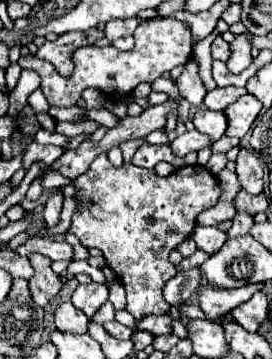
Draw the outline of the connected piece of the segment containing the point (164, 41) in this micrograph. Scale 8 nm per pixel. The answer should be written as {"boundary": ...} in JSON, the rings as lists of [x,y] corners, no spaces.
{"boundary":[[[155,17],[141,21],[135,29],[135,47],[131,51],[119,51],[113,45],[107,47],[81,47],[73,53],[73,75],[63,77],[51,63],[37,59],[35,55],[19,57],[23,69],[33,69],[41,77],[41,91],[45,93],[51,107],[73,107],[81,93],[89,87],[99,89],[111,99],[119,101],[127,97],[139,83],[153,83],[173,67],[187,63],[191,57],[191,29],[175,17]]]}

